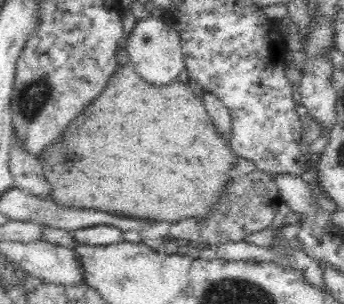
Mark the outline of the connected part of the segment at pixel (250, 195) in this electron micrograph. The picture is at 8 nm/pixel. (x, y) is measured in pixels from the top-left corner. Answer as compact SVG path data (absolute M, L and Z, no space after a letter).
M255 169L250 173L238 174L229 180L227 186L220 192L212 209L200 219L185 218L181 222L172 222L164 240L191 240L194 245L219 244L222 242L239 242L247 234L259 232L271 226L282 200L279 198L279 188L274 176Z

